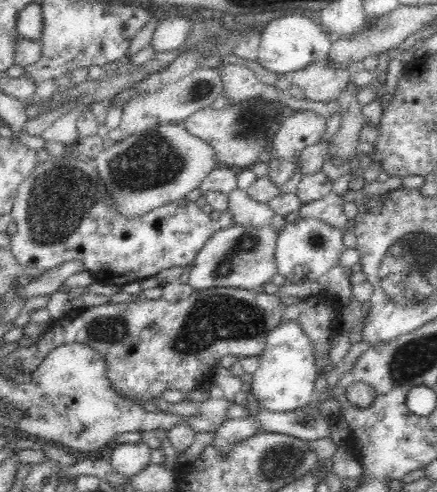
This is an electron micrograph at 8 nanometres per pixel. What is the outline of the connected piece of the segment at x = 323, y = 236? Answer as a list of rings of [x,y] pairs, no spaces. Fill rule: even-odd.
[[[301,218],[292,223],[286,223],[279,232],[274,244],[274,261],[276,273],[281,274],[287,282],[303,283],[317,281],[319,276],[328,272],[344,252],[342,243],[343,229],[338,229],[316,218]]]

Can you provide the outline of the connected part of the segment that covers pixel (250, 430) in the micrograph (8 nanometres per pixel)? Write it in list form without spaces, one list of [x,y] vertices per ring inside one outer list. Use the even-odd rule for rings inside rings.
[[[248,416],[247,418],[240,418],[240,420],[228,419],[215,433],[210,446],[219,452],[218,455],[222,459],[225,459],[238,442],[251,438],[257,433],[259,433],[259,424],[256,418]]]

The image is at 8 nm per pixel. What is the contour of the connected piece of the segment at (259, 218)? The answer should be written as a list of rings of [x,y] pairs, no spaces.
[[[234,189],[228,194],[229,211],[233,214],[233,222],[245,227],[263,227],[270,225],[276,215],[268,202],[248,197],[246,189]]]

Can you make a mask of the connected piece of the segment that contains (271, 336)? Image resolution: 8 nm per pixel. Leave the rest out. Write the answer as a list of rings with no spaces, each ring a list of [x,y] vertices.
[[[294,320],[281,322],[263,338],[258,371],[250,379],[250,392],[260,402],[260,408],[274,412],[290,412],[315,401],[314,385],[318,369],[313,342]]]

